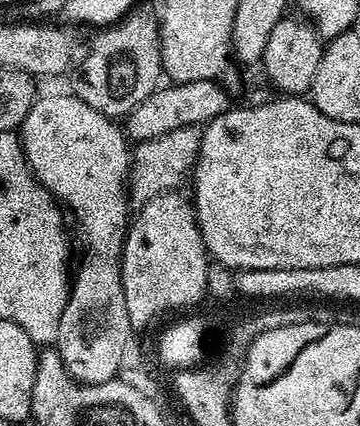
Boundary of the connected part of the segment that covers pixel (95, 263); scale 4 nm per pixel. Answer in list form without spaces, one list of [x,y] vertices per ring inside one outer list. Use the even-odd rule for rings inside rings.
[[[68,92],[68,94],[51,94],[48,98],[40,97],[32,104],[31,111],[25,116],[21,127],[21,141],[23,144],[23,154],[27,157],[27,163],[31,165],[32,174],[35,175],[35,178],[56,200],[66,207],[69,214],[69,209],[71,209],[71,214],[75,217],[75,230],[79,233],[79,242],[84,246],[83,259],[80,260],[79,267],[77,267],[78,262],[74,267],[71,292],[67,296],[67,303],[59,317],[55,341],[53,343],[54,349],[58,350],[61,360],[65,364],[65,368],[78,382],[82,382],[83,384],[101,384],[102,382],[108,382],[110,378],[118,375],[121,367],[124,365],[125,359],[123,359],[123,353],[127,350],[127,337],[133,334],[133,327],[129,320],[129,312],[125,312],[125,292],[121,288],[121,272],[119,271],[119,261],[123,255],[123,237],[127,235],[129,225],[129,210],[127,214],[127,206],[129,207],[129,186],[127,181],[131,168],[129,138],[121,129],[118,121],[106,118],[101,112],[89,108],[89,104],[82,102],[74,93]]]

